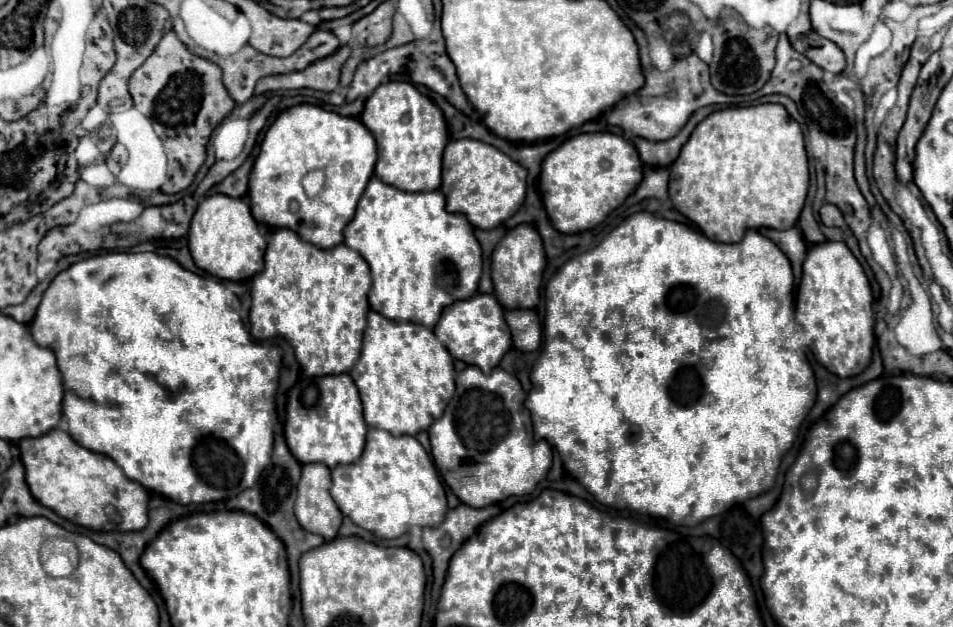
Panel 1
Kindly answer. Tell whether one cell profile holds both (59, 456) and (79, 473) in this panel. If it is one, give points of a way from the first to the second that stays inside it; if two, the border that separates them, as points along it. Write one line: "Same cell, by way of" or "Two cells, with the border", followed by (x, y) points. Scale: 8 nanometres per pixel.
Same cell, by way of (72, 461)

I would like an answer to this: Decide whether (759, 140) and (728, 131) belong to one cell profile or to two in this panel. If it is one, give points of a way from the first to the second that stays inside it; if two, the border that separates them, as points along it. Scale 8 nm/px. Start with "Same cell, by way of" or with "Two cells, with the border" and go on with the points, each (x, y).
Same cell, by way of (757, 134)

